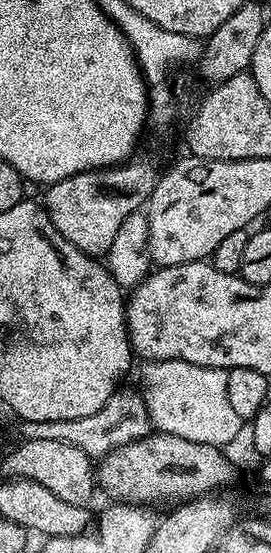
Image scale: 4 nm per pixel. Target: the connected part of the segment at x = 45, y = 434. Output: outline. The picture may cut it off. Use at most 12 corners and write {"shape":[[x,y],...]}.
{"shape":[[119,389],[97,413],[21,424],[100,459],[150,434],[140,394]]}

